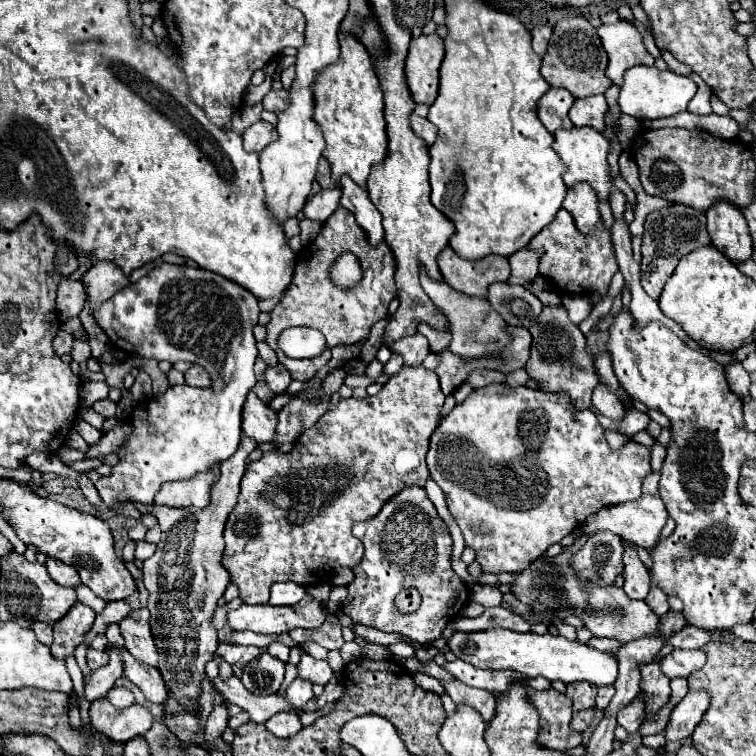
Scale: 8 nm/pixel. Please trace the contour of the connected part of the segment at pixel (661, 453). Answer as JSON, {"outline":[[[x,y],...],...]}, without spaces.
{"outline":[[[656,442],[654,446],[652,446],[652,458],[650,458],[650,464],[652,464],[652,470],[656,470],[656,472],[660,472],[660,466],[662,466],[662,462],[664,462],[664,456],[666,456],[666,448],[660,444],[660,442]]]}

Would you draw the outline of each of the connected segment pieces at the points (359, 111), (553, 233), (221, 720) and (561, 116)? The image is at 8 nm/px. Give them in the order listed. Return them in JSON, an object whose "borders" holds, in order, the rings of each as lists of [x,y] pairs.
{"borders":[[[[344,32],[338,34],[338,40],[338,64],[330,64],[330,68],[314,80],[314,122],[324,134],[326,148],[322,156],[330,162],[332,176],[338,180],[342,174],[348,174],[356,184],[366,186],[370,166],[382,162],[388,152],[384,98],[380,80],[364,44]]],[[[560,208],[550,224],[546,224],[528,244],[528,248],[540,252],[540,274],[550,280],[558,292],[562,294],[582,294],[598,292],[602,298],[608,296],[608,286],[612,276],[618,272],[610,230],[606,230],[604,222],[598,222],[590,236],[578,232],[572,216]]],[[[218,702],[214,706],[214,710],[210,712],[206,726],[204,726],[204,732],[206,732],[206,738],[202,742],[204,750],[210,750],[210,744],[214,744],[214,740],[218,736],[222,736],[222,732],[226,730],[226,722],[228,722],[228,708],[226,708],[226,704]]],[[[548,88],[546,94],[538,100],[538,118],[548,128],[556,132],[558,128],[572,128],[568,110],[574,104],[574,96],[566,88]]]]}

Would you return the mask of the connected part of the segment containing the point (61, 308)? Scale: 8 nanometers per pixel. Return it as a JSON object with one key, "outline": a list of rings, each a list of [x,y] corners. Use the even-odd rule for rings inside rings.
{"outline":[[[62,278],[58,286],[58,298],[56,298],[56,310],[60,314],[60,320],[68,320],[72,316],[78,316],[84,308],[86,292],[80,282]]]}

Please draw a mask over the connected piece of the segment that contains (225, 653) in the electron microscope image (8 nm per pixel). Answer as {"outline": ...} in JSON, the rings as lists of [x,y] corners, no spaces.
{"outline":[[[220,644],[218,646],[218,656],[222,660],[226,660],[232,670],[234,670],[234,676],[240,678],[242,674],[242,668],[254,660],[256,656],[260,656],[260,650],[254,648],[254,646],[234,646],[234,644]]]}

